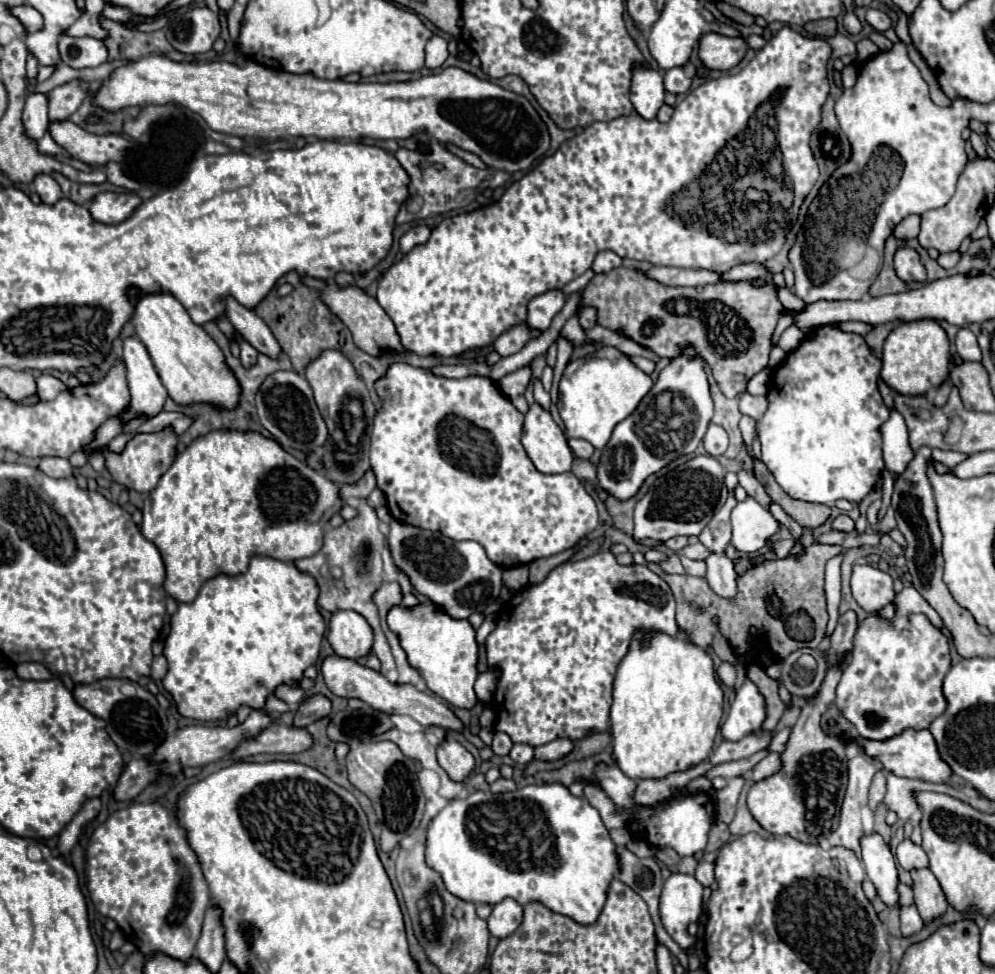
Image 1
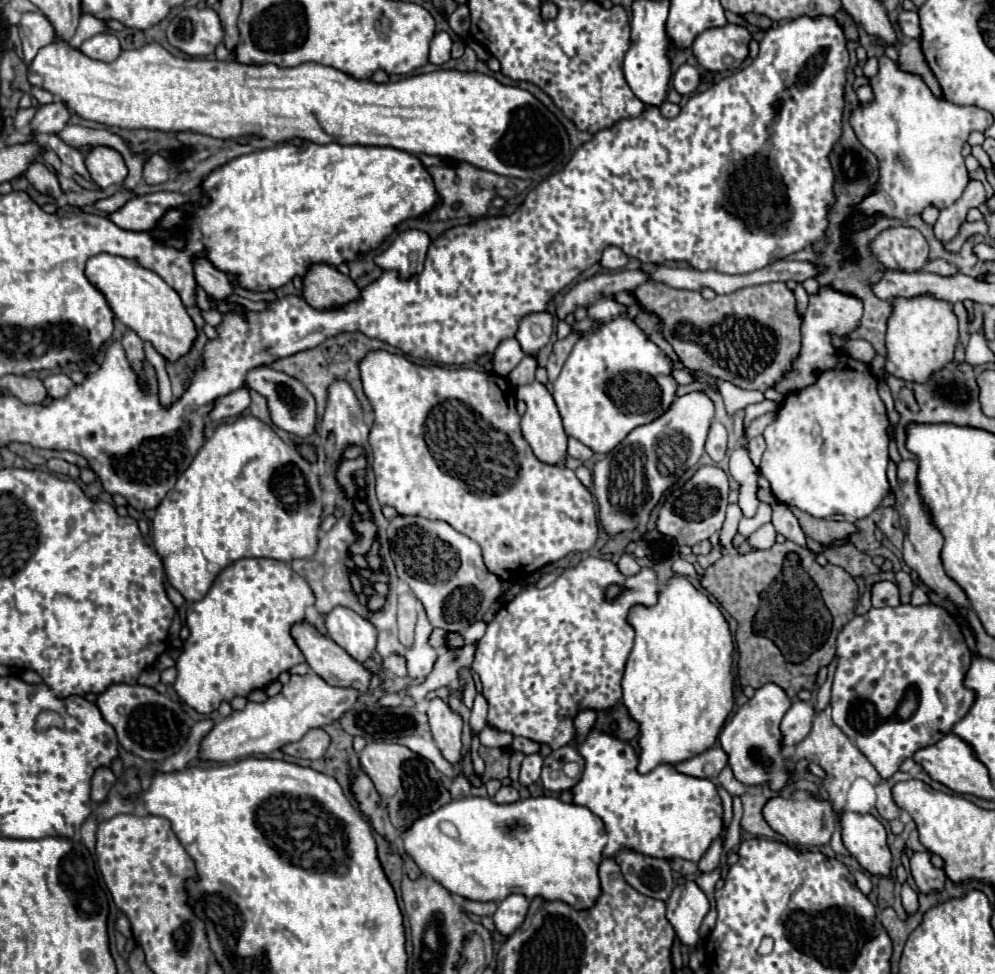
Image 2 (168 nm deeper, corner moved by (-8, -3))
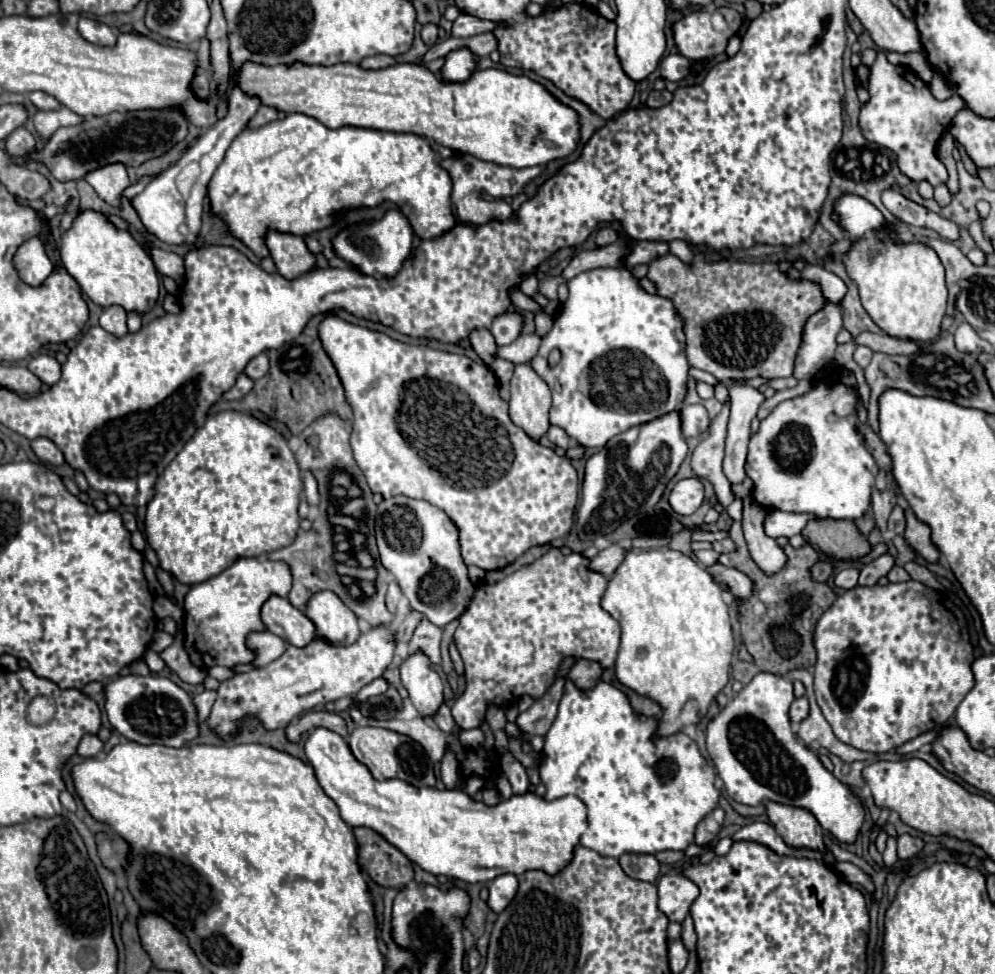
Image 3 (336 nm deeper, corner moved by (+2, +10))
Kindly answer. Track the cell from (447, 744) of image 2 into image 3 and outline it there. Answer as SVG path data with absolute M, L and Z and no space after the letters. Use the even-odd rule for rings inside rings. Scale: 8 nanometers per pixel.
M419 650L409 654L401 666L401 684L409 692L409 700L419 710L421 716L431 716L443 704L443 682L433 670L431 660Z

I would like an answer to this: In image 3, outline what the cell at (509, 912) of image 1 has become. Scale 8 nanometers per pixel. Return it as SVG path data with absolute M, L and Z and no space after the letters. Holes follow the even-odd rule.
M501 874L489 882L489 908L493 912L501 912L517 892L517 876L515 874Z

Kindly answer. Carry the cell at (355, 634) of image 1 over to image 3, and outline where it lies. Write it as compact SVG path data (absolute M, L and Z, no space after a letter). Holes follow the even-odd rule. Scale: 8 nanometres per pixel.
M329 590L313 594L309 598L305 616L313 622L317 636L333 644L353 644L359 638L357 616L341 602L341 598Z

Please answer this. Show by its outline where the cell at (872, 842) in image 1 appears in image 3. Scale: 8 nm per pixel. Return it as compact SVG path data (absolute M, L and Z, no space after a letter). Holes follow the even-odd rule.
M761 672L757 674L721 712L717 718L713 718L707 726L707 752L709 758L717 770L717 776L723 780L723 786L727 794L741 804L759 806L765 800L805 808L809 810L823 830L829 830L835 838L841 842L855 842L857 832L863 824L865 810L859 802L859 798L845 786L841 780L837 780L819 760L819 756L809 750L805 744L797 740L797 736L791 730L789 720L789 706L795 700L793 696L793 684L791 680L785 680L783 676Z

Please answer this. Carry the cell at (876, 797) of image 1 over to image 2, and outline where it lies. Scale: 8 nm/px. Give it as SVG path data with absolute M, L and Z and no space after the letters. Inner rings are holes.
M937 605L883 607L853 617L837 637L837 655L839 663L831 691L833 721L855 741L881 779L891 779L893 773L899 771L899 765L917 749L929 747L945 737L951 727L967 715L975 699L975 693L963 685L971 651L955 619Z

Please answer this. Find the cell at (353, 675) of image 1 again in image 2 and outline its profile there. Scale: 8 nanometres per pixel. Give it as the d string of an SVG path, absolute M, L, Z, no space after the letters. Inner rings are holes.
M299 623L299 625L293 625L291 629L291 635L293 639L297 641L299 649L303 651L305 659L307 659L307 665L321 677L325 679L327 683L331 683L333 687L355 687L355 691L359 693L367 693L369 691L369 685L371 685L371 671L367 671L367 667L359 661L355 661L345 649L341 649L331 637L325 637L321 635L313 625L309 623Z

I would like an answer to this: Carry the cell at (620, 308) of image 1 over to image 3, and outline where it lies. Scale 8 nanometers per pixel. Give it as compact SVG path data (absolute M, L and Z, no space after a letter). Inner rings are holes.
M673 254L655 258L649 264L649 280L655 282L657 294L671 298L679 314L685 318L687 360L693 368L711 372L715 378L747 380L747 378L785 378L793 374L795 354L803 342L803 328L811 314L825 306L821 286L811 280L791 280L779 270L777 262L737 262L719 260L709 262L703 254L695 254L691 264L681 262Z

